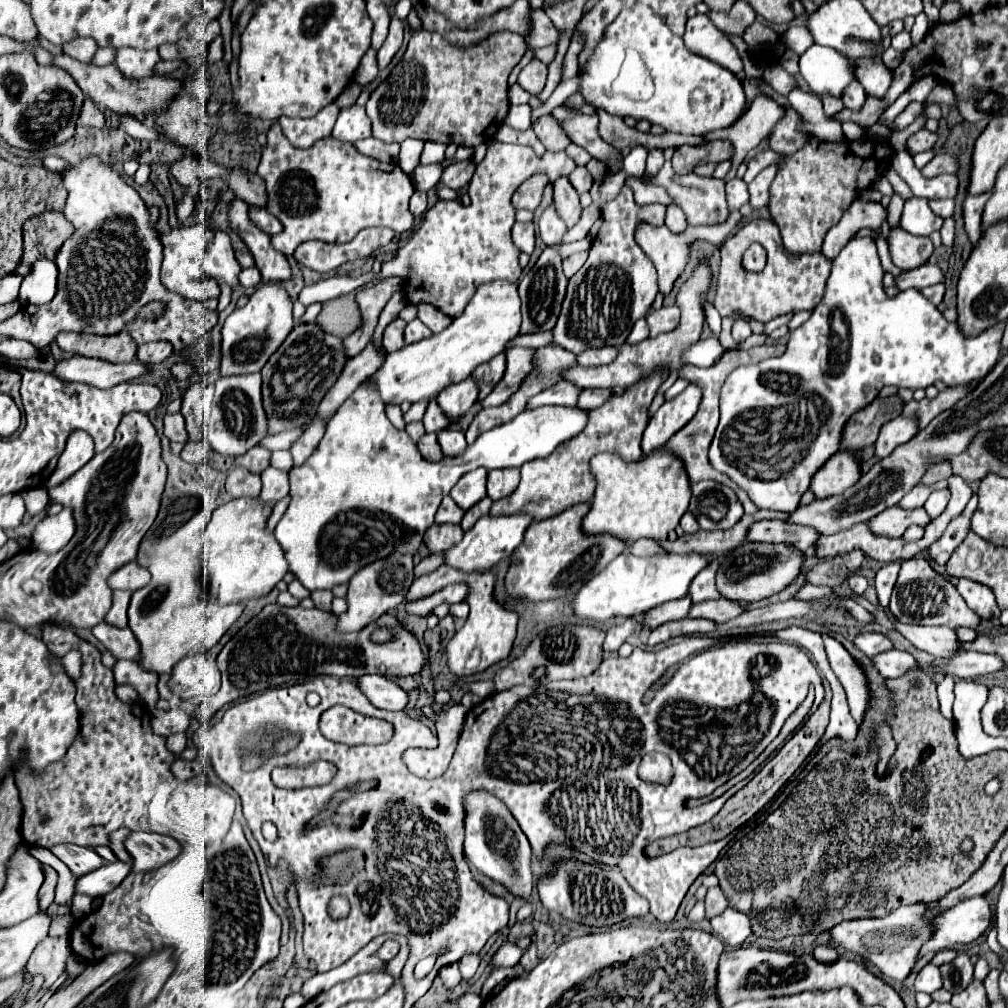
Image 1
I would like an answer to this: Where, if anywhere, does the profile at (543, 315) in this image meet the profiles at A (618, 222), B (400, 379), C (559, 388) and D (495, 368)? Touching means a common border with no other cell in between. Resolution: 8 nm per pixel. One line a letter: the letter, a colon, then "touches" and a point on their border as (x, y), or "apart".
A: touches (561, 304)
B: touches (520, 307)
C: apart
D: apart

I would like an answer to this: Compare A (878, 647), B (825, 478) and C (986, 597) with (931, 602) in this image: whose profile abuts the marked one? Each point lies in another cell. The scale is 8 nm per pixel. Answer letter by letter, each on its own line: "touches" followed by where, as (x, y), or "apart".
A: apart
B: apart
C: touches (965, 601)

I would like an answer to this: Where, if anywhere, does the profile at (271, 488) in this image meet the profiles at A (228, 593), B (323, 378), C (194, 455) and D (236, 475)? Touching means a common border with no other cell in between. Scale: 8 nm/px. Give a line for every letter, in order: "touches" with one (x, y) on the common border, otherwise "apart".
A: touches (264, 503)
B: apart
C: apart
D: touches (261, 486)

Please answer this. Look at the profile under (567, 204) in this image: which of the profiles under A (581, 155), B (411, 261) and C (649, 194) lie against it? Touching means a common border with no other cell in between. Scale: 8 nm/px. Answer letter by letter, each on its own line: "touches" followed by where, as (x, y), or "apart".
A: apart
B: touches (559, 177)
C: apart

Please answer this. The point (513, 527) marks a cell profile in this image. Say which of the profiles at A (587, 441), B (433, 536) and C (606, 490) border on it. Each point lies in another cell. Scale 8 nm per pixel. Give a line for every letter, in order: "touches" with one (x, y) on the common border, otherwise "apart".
A: touches (511, 514)
B: touches (455, 544)
C: apart

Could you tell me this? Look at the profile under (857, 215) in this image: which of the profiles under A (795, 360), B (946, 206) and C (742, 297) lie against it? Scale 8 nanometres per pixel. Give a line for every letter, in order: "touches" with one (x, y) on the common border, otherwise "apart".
A: touches (843, 246)
B: apart
C: touches (825, 256)

